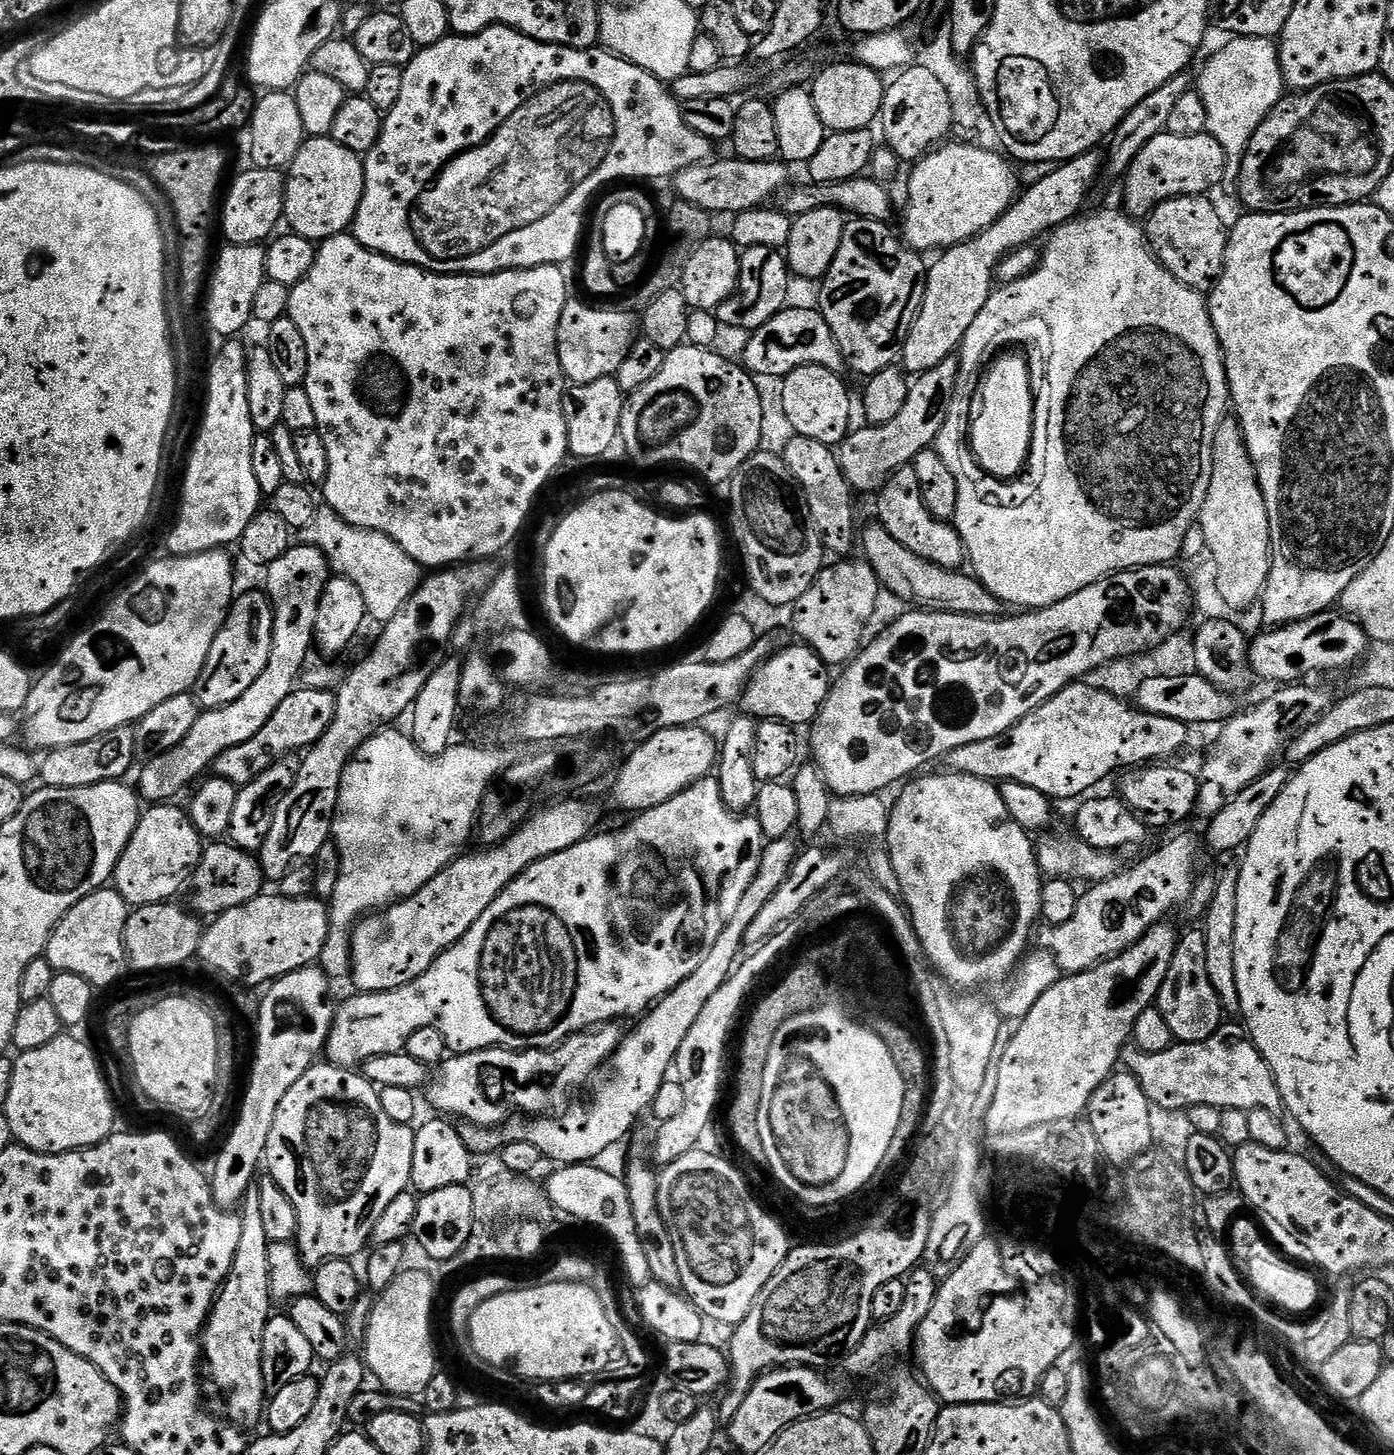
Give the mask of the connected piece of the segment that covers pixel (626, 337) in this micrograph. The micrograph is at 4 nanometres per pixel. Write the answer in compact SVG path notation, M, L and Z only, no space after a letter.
M576 298L569 299L562 310L558 326L558 354L565 377L573 385L598 382L598 378L615 376L622 358L631 350L638 336L633 313L608 308L591 308Z

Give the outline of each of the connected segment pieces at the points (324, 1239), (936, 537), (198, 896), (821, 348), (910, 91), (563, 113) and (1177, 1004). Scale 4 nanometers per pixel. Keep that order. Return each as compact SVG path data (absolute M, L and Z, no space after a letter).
M317 1062L290 1086L286 1098L282 1098L282 1106L278 1106L278 1114L274 1114L263 1163L267 1175L294 1206L298 1218L294 1244L306 1265L319 1266L328 1260L356 1258L360 1251L363 1253L369 1247L374 1226L378 1218L382 1218L386 1206L390 1206L398 1194L409 1191L415 1137L409 1125L394 1122L386 1110L382 1110L376 1085L359 1071L338 1068L331 1062Z
M912 467L899 468L892 473L884 482L883 488L879 489L880 516L879 523L883 524L906 550L914 550L918 558L934 562L943 568L959 569L965 563L966 553L962 538L956 533L951 523L934 518L930 510L926 510L926 502L920 497L918 486L918 474L914 474Z
M212 842L205 847L198 866L192 871L187 903L197 917L215 918L226 910L234 910L234 906L246 906L246 902L265 891L264 887L266 881L260 862L253 853L243 852L231 842Z
M785 306L781 312L774 314L774 318L770 318L770 322L766 322L747 337L748 345L744 348L743 367L756 378L783 378L802 366L822 366L831 372L843 373L846 365L842 358L842 350L830 326L826 326L824 315L815 307L792 307Z
M919 66L903 69L896 78L893 84L891 81L885 87L878 128L884 131L883 143L892 148L901 161L915 162L933 151L954 126L950 99L946 86L938 82L930 71Z
M493 26L477 36L443 36L438 42L419 49L403 70L398 103L384 116L378 142L374 142L374 146L362 156L364 189L354 235L357 242L371 252L402 264L413 264L425 272L489 276L491 272L517 272L519 268L537 268L547 264L567 265L576 247L582 244L582 233L586 228L584 207L603 184L611 180L636 182L639 176L648 180L660 180L663 176L672 178L690 166L705 163L713 155L713 141L702 138L702 134L694 134L694 130L686 126L680 113L681 101L672 95L665 81L600 46L569 48L566 44L543 44L541 40L523 36L514 28Z
M1203 931L1188 932L1185 936L1183 933L1177 939L1174 958L1156 995L1155 1007L1160 1009L1162 1018L1166 1018L1170 1025L1173 1041L1182 1044L1202 1042L1220 1029L1222 1009L1218 994L1214 994L1214 986L1210 986L1210 974L1206 974L1206 938Z

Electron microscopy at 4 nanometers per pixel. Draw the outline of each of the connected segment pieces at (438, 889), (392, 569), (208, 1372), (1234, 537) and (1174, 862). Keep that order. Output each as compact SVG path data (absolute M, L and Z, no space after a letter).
M560 800L541 812L536 812L527 817L515 829L514 832L499 844L487 847L486 852L472 852L461 854L447 864L441 872L422 890L418 890L413 896L407 896L405 900L399 900L397 904L389 904L387 908L369 914L357 923L352 929L352 971L350 980L356 983L355 991L361 992L385 992L394 990L398 986L406 986L414 978L418 978L429 966L442 955L452 944L458 941L482 918L486 906L498 898L500 891L514 878L518 878L534 862L544 860L547 856L558 854L578 842L588 839L593 835L592 828L600 820L600 812L588 800Z
M325 504L319 505L310 523L299 529L298 540L301 545L312 546L321 551L333 575L346 577L348 581L355 583L365 599L368 616L376 619L380 626L387 624L390 618L394 618L394 614L398 614L398 610L402 610L402 606L413 596L414 590L424 577L424 570L420 565L388 535L355 528Z
M259 1187L246 1190L244 1203L238 1209L242 1222L242 1238L238 1241L238 1250L234 1254L234 1262L230 1266L230 1274L224 1280L212 1310L208 1314L208 1322L202 1333L202 1376L208 1384L224 1399L223 1415L241 1430L249 1430L256 1423L261 1423L266 1412L266 1393L262 1378L262 1334L266 1330L266 1322L273 1315L274 1299L270 1286L269 1242L266 1229L262 1226L262 1201L258 1199Z
M1225 415L1214 434L1210 490L1202 502L1198 532L1204 535L1203 547L1213 556L1216 580L1222 598L1233 610L1255 605L1264 591L1272 565L1270 518L1264 495L1256 477L1256 467L1244 445L1244 435L1235 415Z
M1176 836L1165 842L1161 848L1153 850L1149 856L1144 856L1133 868L1117 871L1108 880L1093 883L1087 893L1081 895L1078 910L1074 910L1074 918L1070 922L1055 925L1048 936L1046 948L1054 953L1061 973L1071 974L1084 972L1095 964L1120 955L1132 947L1148 933L1155 924L1167 921L1175 908L1188 904L1196 892L1196 844L1188 836Z

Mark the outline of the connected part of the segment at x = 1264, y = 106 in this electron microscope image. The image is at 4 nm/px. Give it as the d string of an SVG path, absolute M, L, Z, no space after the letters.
M1237 36L1229 39L1225 48L1220 48L1204 64L1200 72L1198 91L1202 102L1206 102L1206 122L1208 135L1222 138L1224 159L1229 173L1239 173L1240 163L1246 154L1246 146L1250 146L1250 138L1254 138L1254 130L1262 126L1262 122L1274 110L1274 106L1286 95L1284 75L1280 69L1280 50L1275 39L1250 38Z

